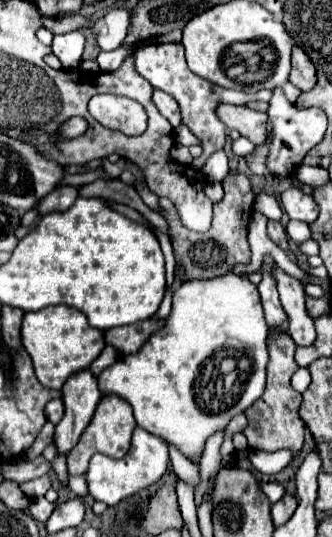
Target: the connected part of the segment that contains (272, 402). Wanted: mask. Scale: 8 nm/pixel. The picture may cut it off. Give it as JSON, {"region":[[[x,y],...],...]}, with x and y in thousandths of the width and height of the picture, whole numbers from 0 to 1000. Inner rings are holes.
{"region":[[[858,622],[858,629],[810,629],[810,678],[804,678],[798,734],[786,737],[786,745],[762,749],[762,756],[738,764],[744,797],[732,801],[732,808],[744,812],[750,831],[762,838],[828,842],[846,834],[877,834],[901,842],[913,831],[919,790],[895,771],[901,752],[907,752],[907,734],[889,730],[870,715],[877,700],[901,685],[883,670],[883,659],[889,659],[889,637],[870,629],[870,622]]]}

